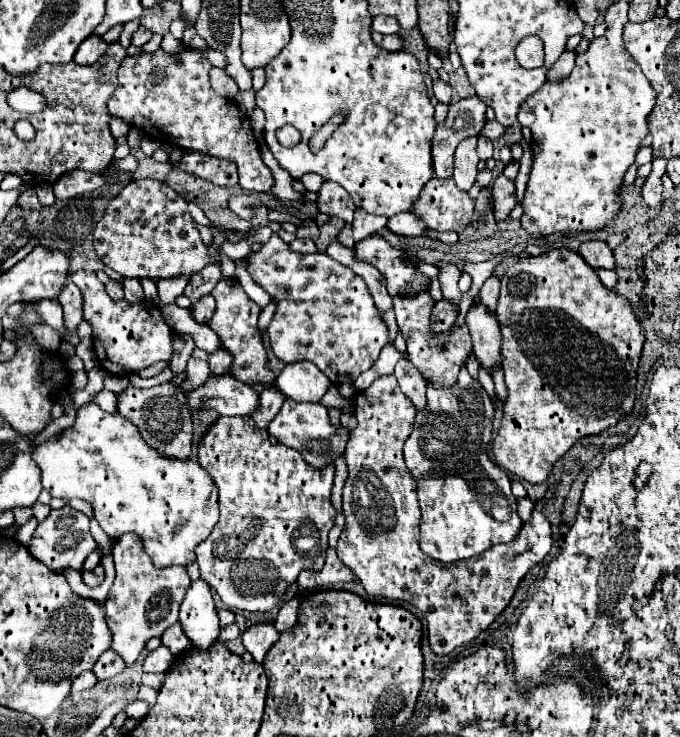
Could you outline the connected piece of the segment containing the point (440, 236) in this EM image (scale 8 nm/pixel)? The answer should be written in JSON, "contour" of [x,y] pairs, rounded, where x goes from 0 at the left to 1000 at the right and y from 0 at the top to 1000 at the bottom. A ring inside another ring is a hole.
{"contour":[[[632,311],[628,320],[631,320],[634,324],[643,324],[651,330],[657,330],[657,332],[666,332],[666,330],[672,330],[672,324],[675,324],[675,319],[666,313],[644,315]]]}

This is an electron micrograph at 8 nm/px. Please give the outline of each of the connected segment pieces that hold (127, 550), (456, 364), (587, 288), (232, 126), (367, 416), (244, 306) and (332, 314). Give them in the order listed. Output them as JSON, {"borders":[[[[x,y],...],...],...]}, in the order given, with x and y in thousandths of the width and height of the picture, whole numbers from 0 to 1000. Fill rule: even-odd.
{"borders":[[[[184,723],[169,734],[169,791],[154,815],[154,843],[166,859],[163,881],[193,905],[222,864],[237,864],[260,845],[260,826],[281,794],[272,769],[231,772],[204,734],[204,726]]],[[[625,395],[613,403],[581,403],[578,419],[584,427],[584,441],[599,463],[600,488],[610,495],[610,501],[622,509],[628,520],[634,520],[640,528],[657,528],[672,520],[672,509],[681,493],[687,493],[693,479],[693,457],[687,441],[663,445],[659,450],[637,456],[634,449],[634,419],[640,408]]],[[[810,338],[799,346],[766,351],[737,376],[731,433],[740,449],[740,503],[749,528],[737,579],[725,596],[734,634],[775,655],[799,655],[813,631],[857,593],[881,590],[931,558],[934,520],[949,449],[928,411],[896,395],[840,338]]],[[[234,66],[228,72],[187,75],[175,91],[175,99],[172,99],[175,115],[172,115],[169,126],[163,129],[163,134],[157,137],[157,148],[166,159],[178,159],[196,175],[207,175],[207,180],[225,186],[234,194],[251,194],[254,199],[263,199],[263,202],[293,205],[301,210],[313,210],[313,213],[349,221],[351,251],[363,259],[393,262],[393,259],[399,259],[404,246],[401,246],[399,232],[384,218],[366,159],[351,151],[346,137],[313,126],[313,118],[307,113],[307,94],[310,94],[310,85],[304,80],[299,80],[293,66],[272,66],[260,75],[243,72],[240,66]]],[[[563,509],[546,520],[543,528],[525,533],[522,539],[522,566],[525,579],[516,582],[513,609],[507,615],[507,626],[513,634],[513,650],[504,661],[504,696],[507,696],[507,718],[496,737],[499,758],[522,777],[537,802],[551,810],[572,810],[596,815],[613,824],[628,840],[631,875],[640,889],[657,889],[666,881],[696,870],[704,859],[710,859],[731,834],[751,818],[760,794],[787,769],[810,745],[810,712],[801,699],[784,693],[778,710],[769,710],[760,731],[749,739],[725,739],[725,745],[690,758],[672,761],[666,767],[649,767],[637,761],[616,745],[616,685],[613,685],[613,658],[593,626],[593,601],[607,585],[610,574],[610,552],[587,528],[581,509]]],[[[325,379],[310,400],[319,408],[319,419],[307,444],[322,455],[325,468],[328,468],[328,474],[307,479],[310,506],[325,509],[325,506],[334,506],[340,498],[340,506],[357,520],[372,520],[372,517],[399,520],[401,506],[396,503],[396,495],[393,495],[393,476],[387,471],[384,455],[378,452],[378,433],[381,433],[384,417],[363,403],[363,398],[357,395],[349,379]],[[340,482],[343,482],[343,495],[340,495]]],[[[399,319],[399,324],[378,343],[363,346],[363,368],[369,370],[372,381],[384,387],[407,411],[407,422],[393,444],[393,455],[401,482],[416,493],[457,490],[481,509],[490,522],[519,520],[528,506],[540,503],[554,490],[557,476],[563,474],[566,463],[572,463],[569,444],[537,381],[513,362],[487,351],[481,343],[443,346],[428,341],[410,319]]]]}

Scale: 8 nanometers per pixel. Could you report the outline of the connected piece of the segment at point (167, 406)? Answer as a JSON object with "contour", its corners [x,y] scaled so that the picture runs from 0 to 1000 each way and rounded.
{"contour":[[[243,520],[222,528],[201,528],[190,522],[172,536],[172,560],[187,566],[207,588],[213,601],[231,615],[257,623],[278,623],[284,601],[284,560],[278,558],[272,533],[260,533],[263,525]]]}

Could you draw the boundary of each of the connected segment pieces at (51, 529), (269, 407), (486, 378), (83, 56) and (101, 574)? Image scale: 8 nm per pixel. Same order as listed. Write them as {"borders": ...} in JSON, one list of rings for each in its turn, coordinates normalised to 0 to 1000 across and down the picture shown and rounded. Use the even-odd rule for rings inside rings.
{"borders":[[[[96,685],[93,691],[84,691],[84,693],[78,691],[63,707],[57,707],[57,712],[54,712],[40,745],[43,745],[46,756],[51,756],[63,767],[69,767],[75,775],[87,777],[90,772],[119,775],[122,772],[122,761],[140,745],[140,739],[143,737],[140,737],[140,731],[131,723],[131,704],[119,693]]],[[[396,525],[381,536],[381,550],[375,552],[375,558],[369,563],[369,569],[375,574],[375,582],[393,582],[399,569],[410,560],[410,555],[416,550],[416,541],[419,539],[413,539],[413,533],[407,533],[404,525]]],[[[704,498],[704,518],[707,520],[709,525],[716,531],[716,535],[722,540],[726,550],[728,545],[728,531],[726,531],[726,520],[724,512],[710,501],[710,498]]],[[[134,47],[116,61],[116,66],[110,72],[110,83],[116,88],[134,88],[154,72],[154,66],[157,66],[157,58],[149,50]]],[[[143,767],[143,769],[134,772],[134,775],[122,775],[119,783],[122,783],[122,791],[125,791],[128,796],[143,796],[143,794],[151,791],[151,786],[154,786],[154,775],[151,775],[149,767]]]]}

